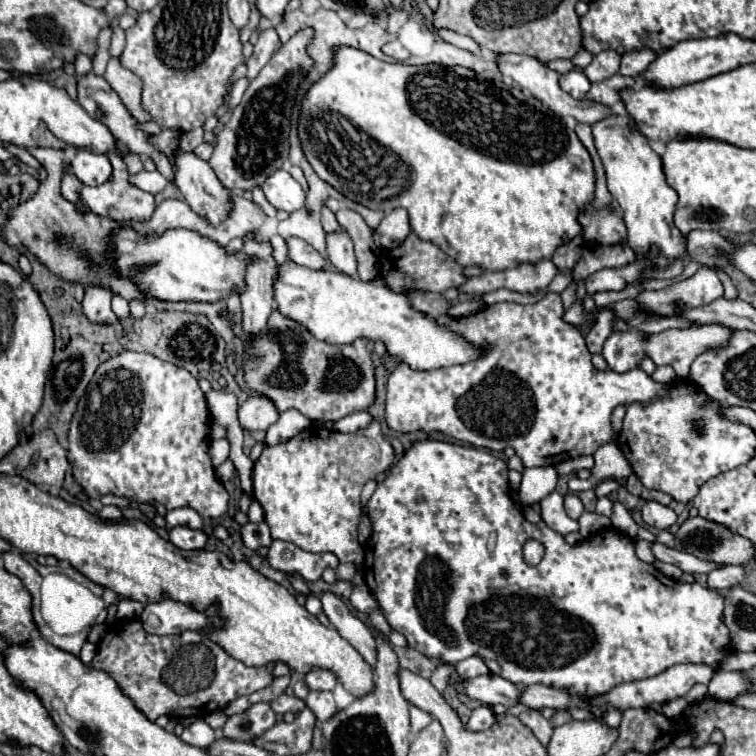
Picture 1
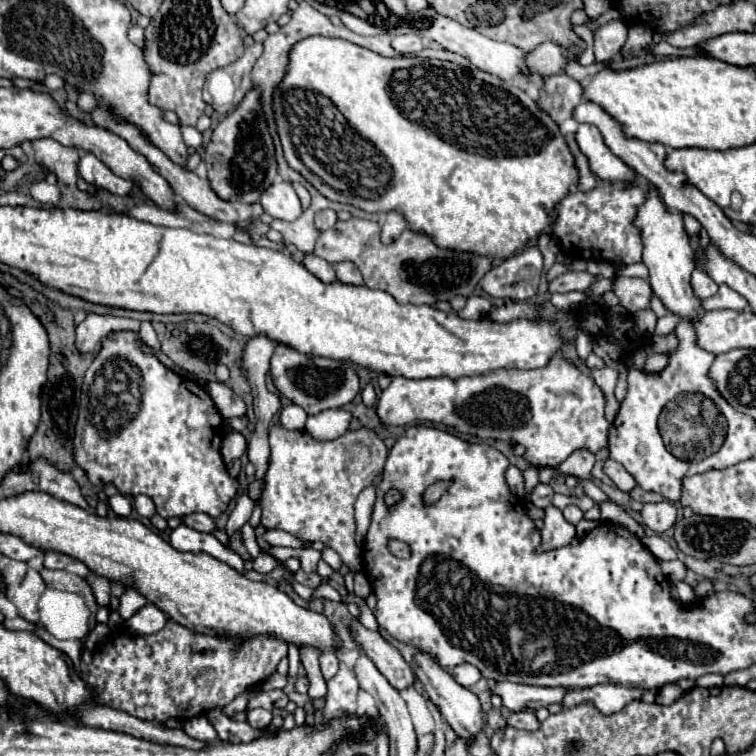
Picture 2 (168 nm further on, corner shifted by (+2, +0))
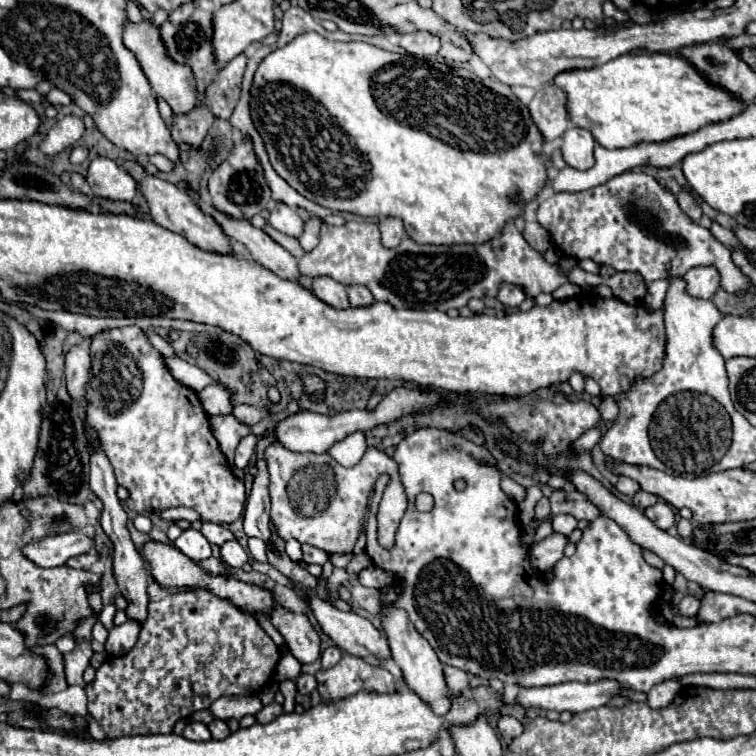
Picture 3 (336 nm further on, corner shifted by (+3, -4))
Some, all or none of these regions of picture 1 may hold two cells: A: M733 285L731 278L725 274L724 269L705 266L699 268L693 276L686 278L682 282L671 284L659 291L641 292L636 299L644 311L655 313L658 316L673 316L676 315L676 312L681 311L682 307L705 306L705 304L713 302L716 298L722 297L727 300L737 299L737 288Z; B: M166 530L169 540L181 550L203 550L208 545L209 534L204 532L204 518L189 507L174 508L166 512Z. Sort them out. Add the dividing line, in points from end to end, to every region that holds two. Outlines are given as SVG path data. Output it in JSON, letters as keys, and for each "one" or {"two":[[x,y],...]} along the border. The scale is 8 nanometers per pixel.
{"A":{"two":[[712,267],[722,284],[723,296]]},"B":{"two":[[203,530],[186,525],[177,525],[170,531]]}}

